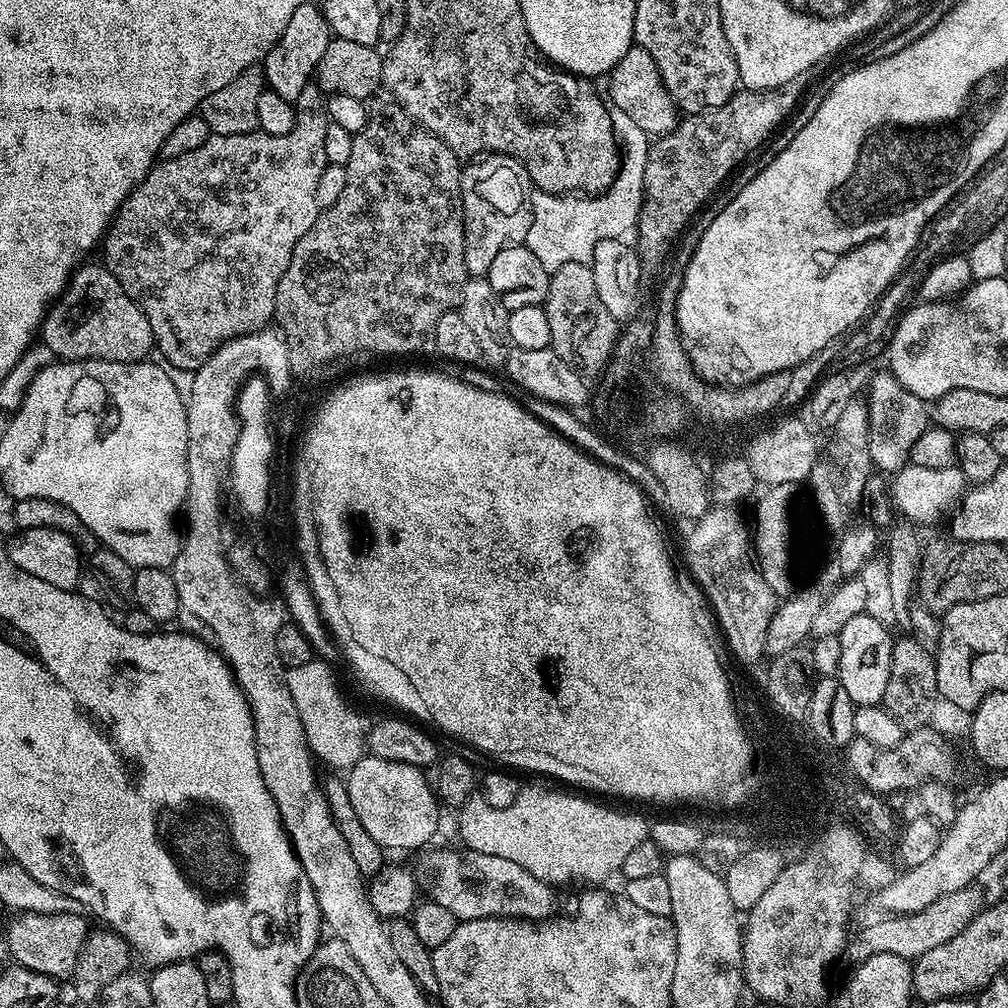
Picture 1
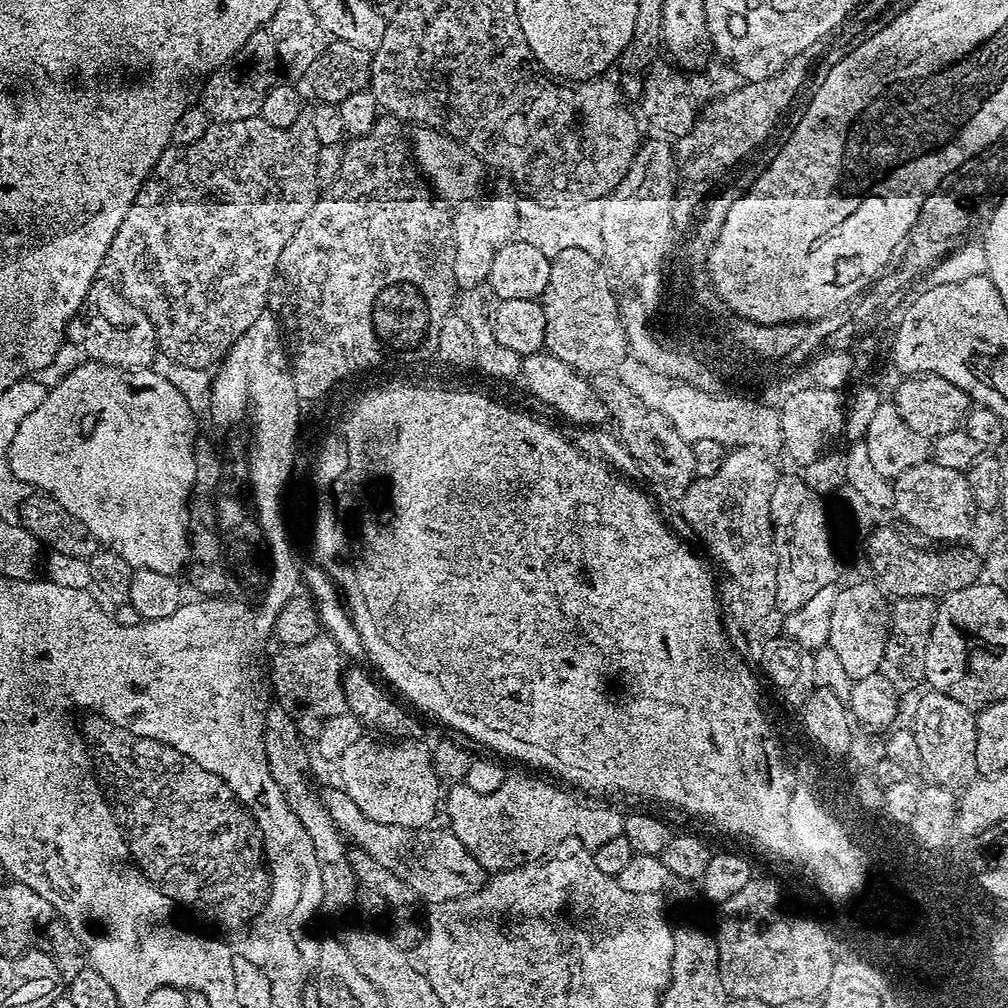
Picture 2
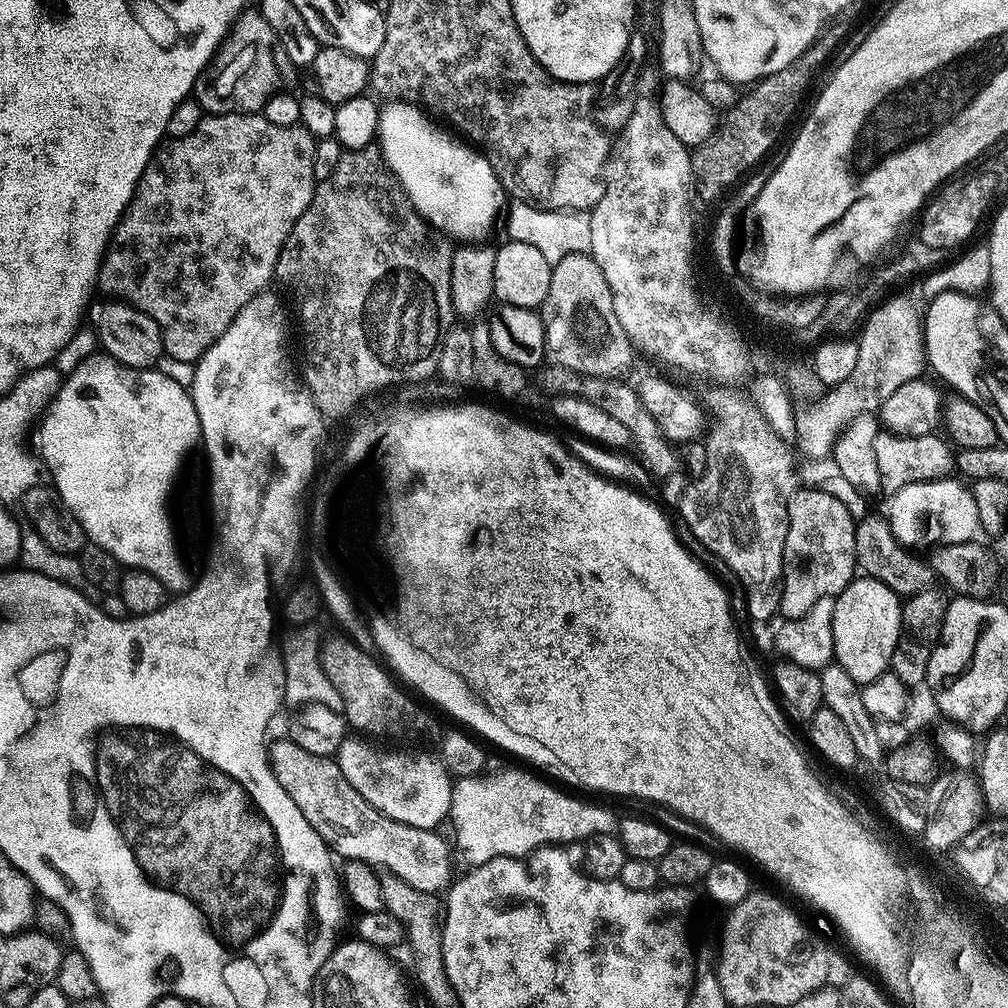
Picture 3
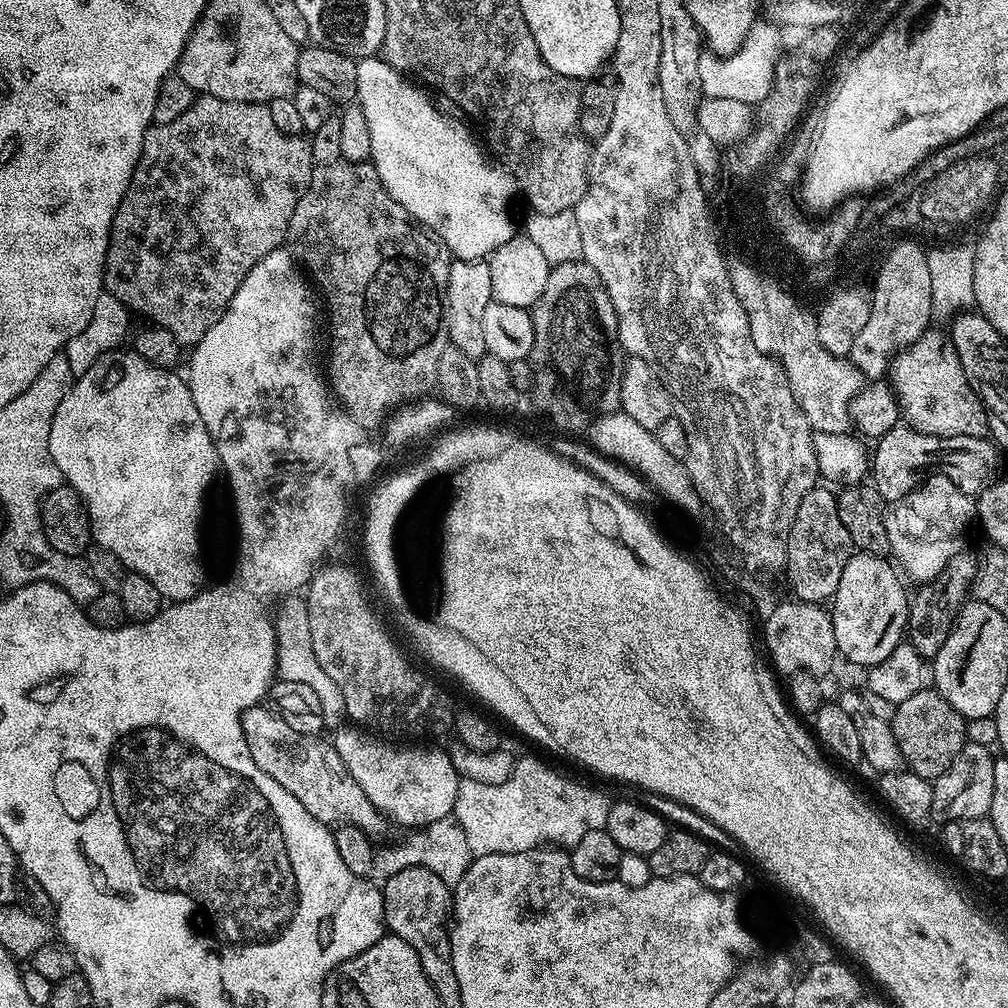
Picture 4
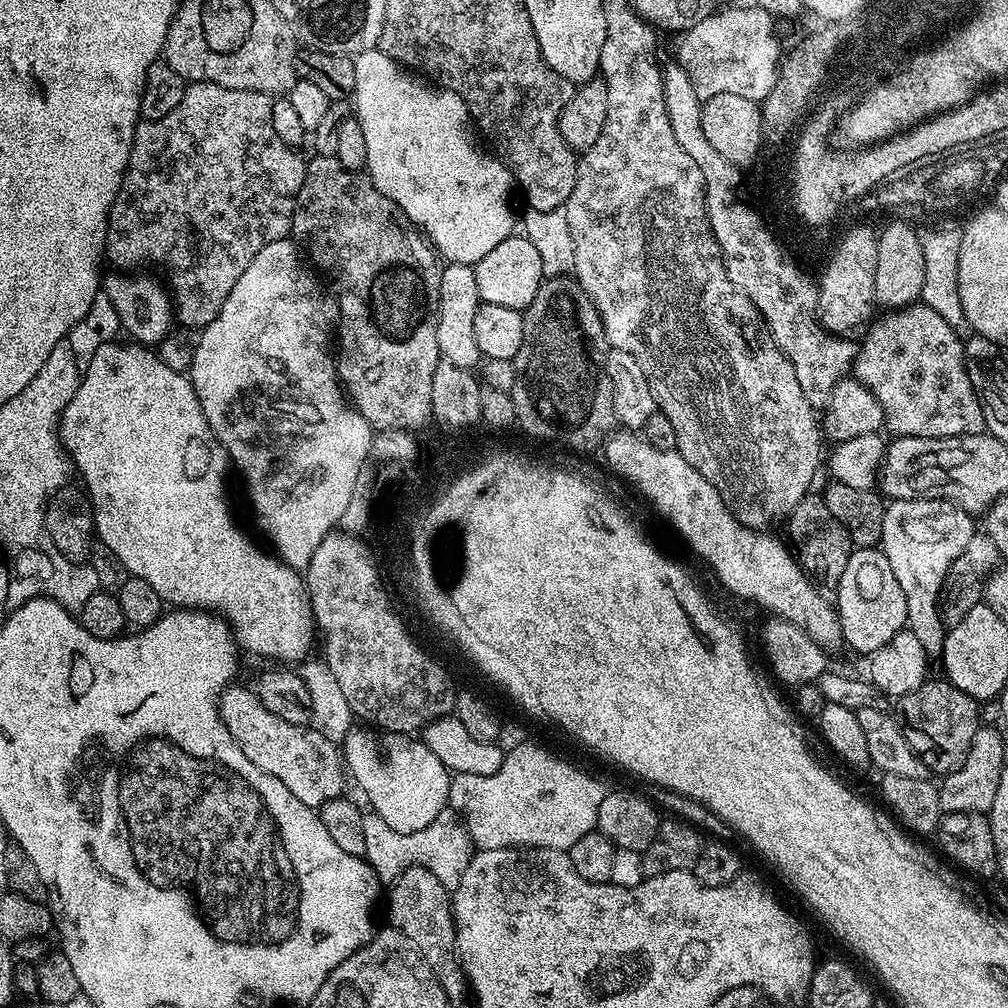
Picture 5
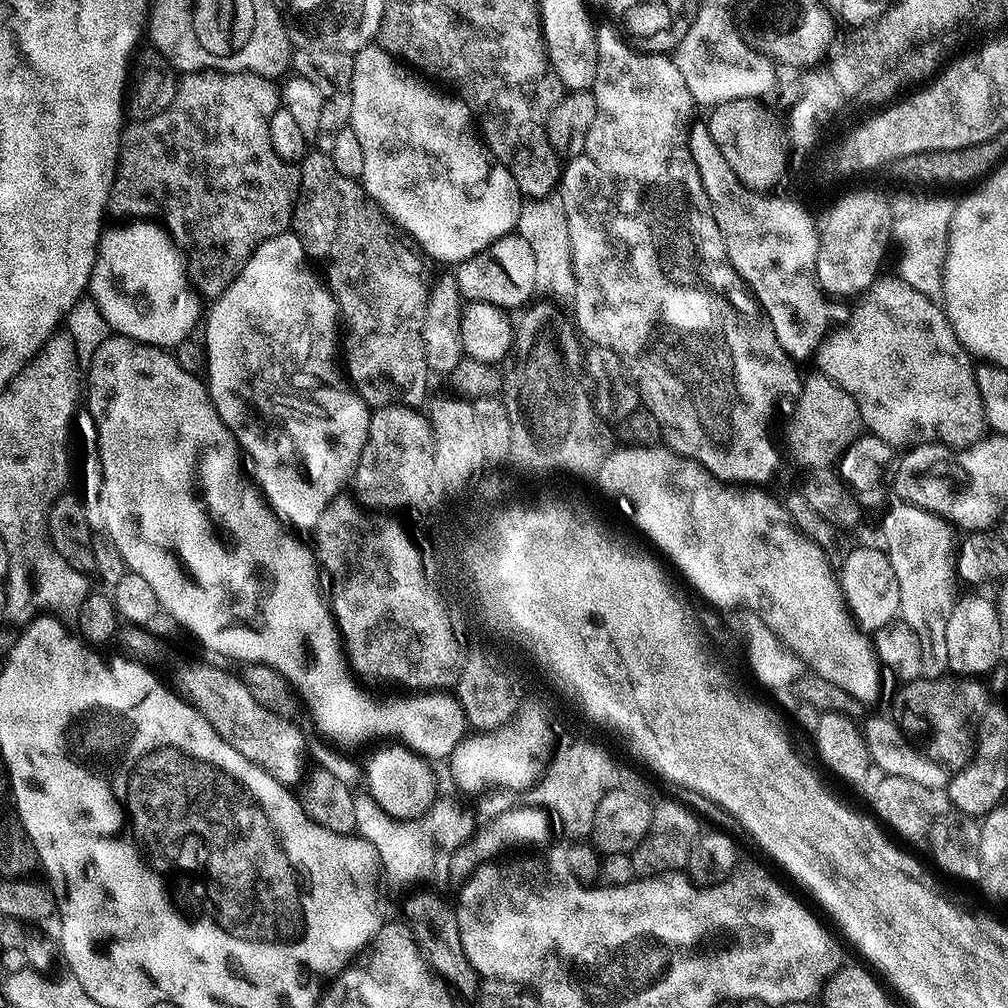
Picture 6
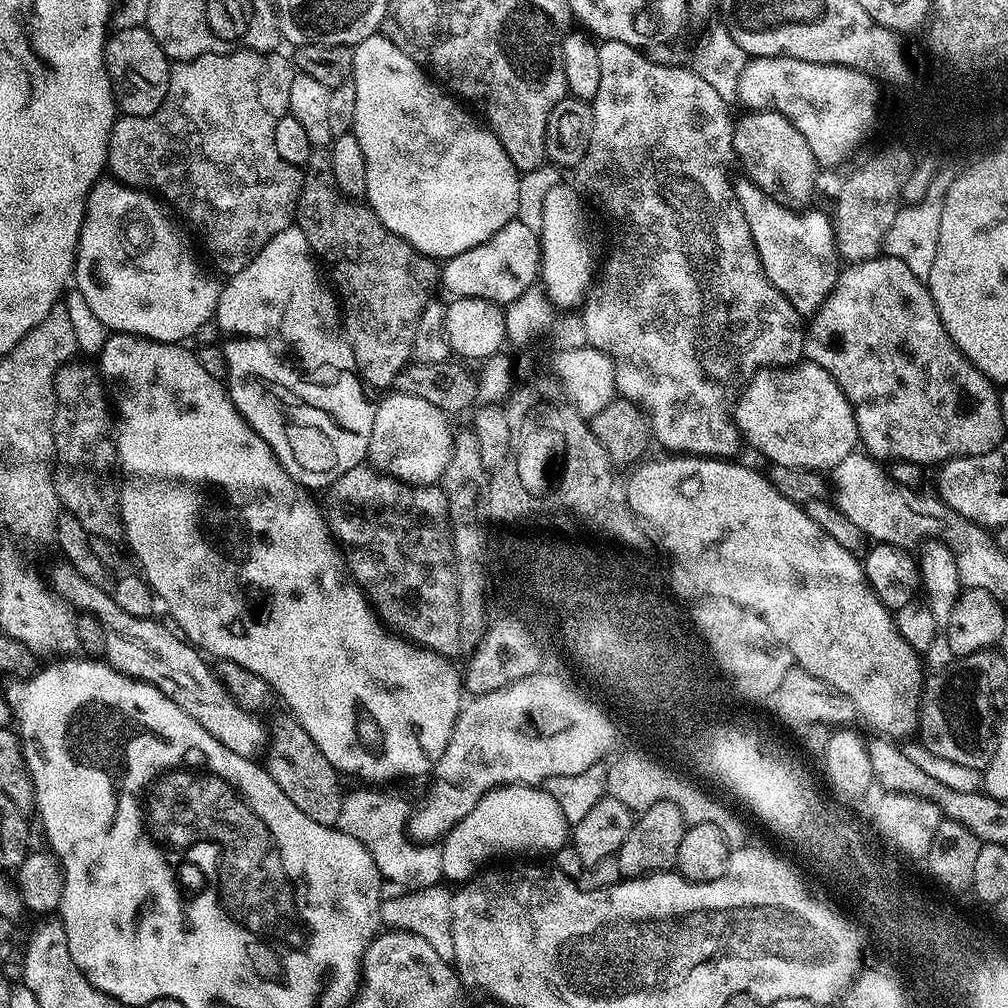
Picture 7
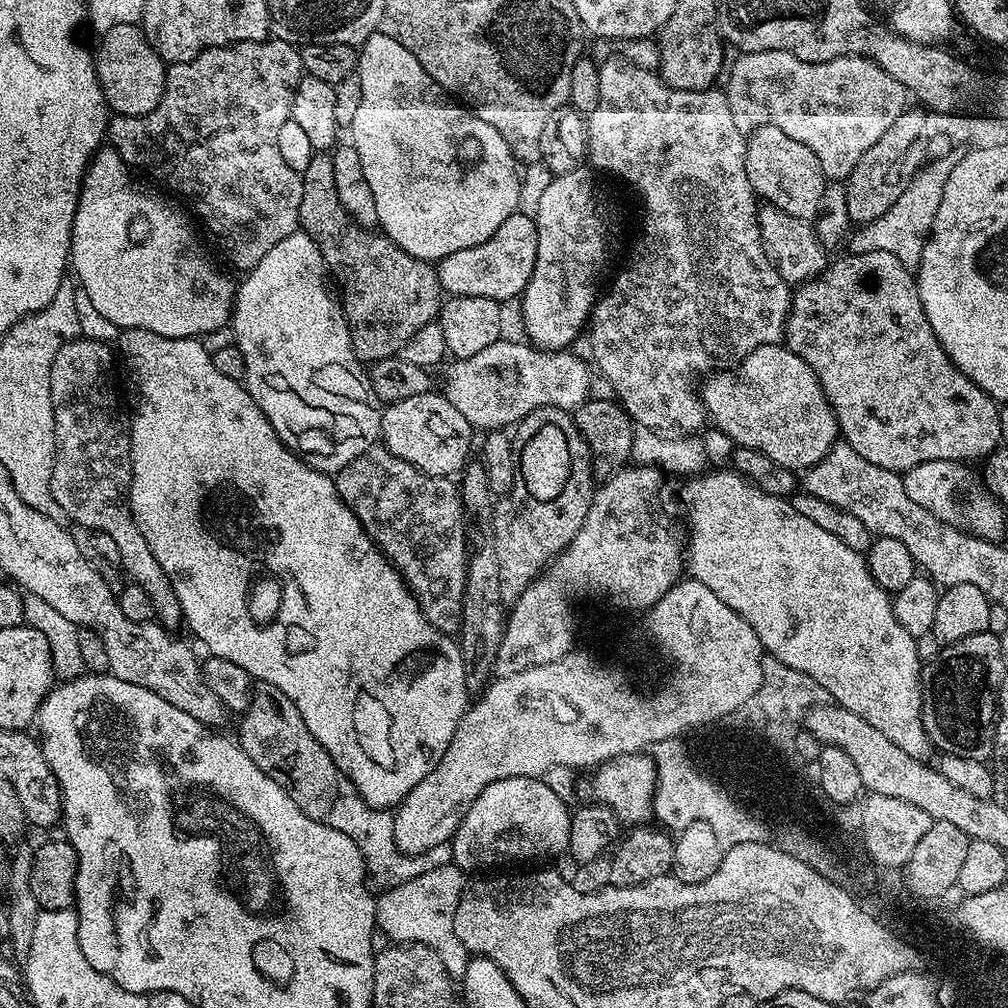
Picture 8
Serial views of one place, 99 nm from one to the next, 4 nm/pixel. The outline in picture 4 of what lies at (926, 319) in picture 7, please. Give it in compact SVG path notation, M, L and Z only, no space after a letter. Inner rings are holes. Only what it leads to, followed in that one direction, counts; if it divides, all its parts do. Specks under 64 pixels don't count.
M927 330L908 348L903 348L896 353L891 359L890 388L896 394L896 402L900 406L903 423L916 432L943 437L969 436L970 438L978 438L989 435L988 411L984 409L984 404L978 398L978 394L970 386L970 382L966 378L966 370L962 370L962 362L954 350L947 331Z

